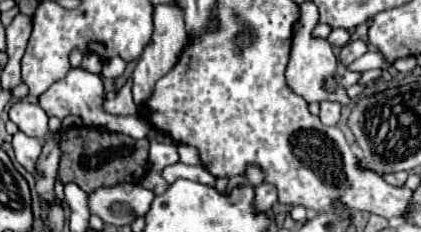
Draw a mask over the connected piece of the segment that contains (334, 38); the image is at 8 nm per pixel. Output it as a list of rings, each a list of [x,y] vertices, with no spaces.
[[[332,29],[332,33],[326,37],[332,45],[338,45],[338,47],[344,47],[348,41],[350,41],[350,33],[346,29]]]

